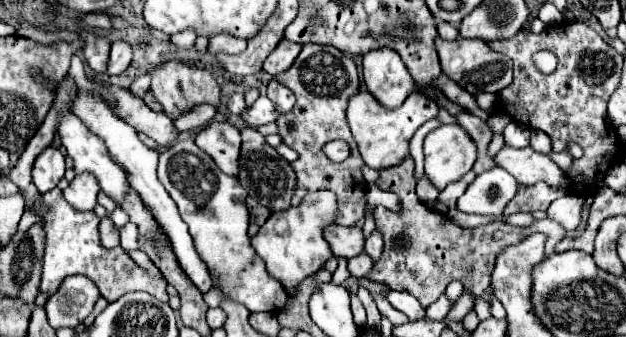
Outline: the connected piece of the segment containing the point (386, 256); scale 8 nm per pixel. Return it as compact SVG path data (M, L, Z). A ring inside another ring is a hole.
M399 165L399 167L401 169L405 167L405 171L397 169L397 175L393 171L391 177L399 177L399 181L397 181L399 187L405 187L405 193L399 195L401 209L399 211L391 211L385 207L375 209L375 225L377 225L377 231L381 231L381 235L383 235L385 249L383 249L381 259L371 269L371 279L377 283L389 285L395 291L409 291L413 297L419 299L419 303L423 307L429 307L433 301L437 301L453 279L461 281L463 287L469 289L471 293L487 291L489 283L491 283L491 269L495 263L495 255L499 253L499 249L519 243L533 231L541 231L547 235L549 249L555 243L559 243L565 235L565 231L551 219L535 221L529 227L511 227L505 223L491 223L491 225L477 227L477 229L463 229L463 227L455 225L449 217L425 207L417 199L413 165ZM407 173L411 177L409 187L407 187L407 183L403 185L403 179L401 179L401 177L407 177ZM411 243L415 243L415 245L411 245ZM409 259L413 259L411 261L413 269L407 265Z

